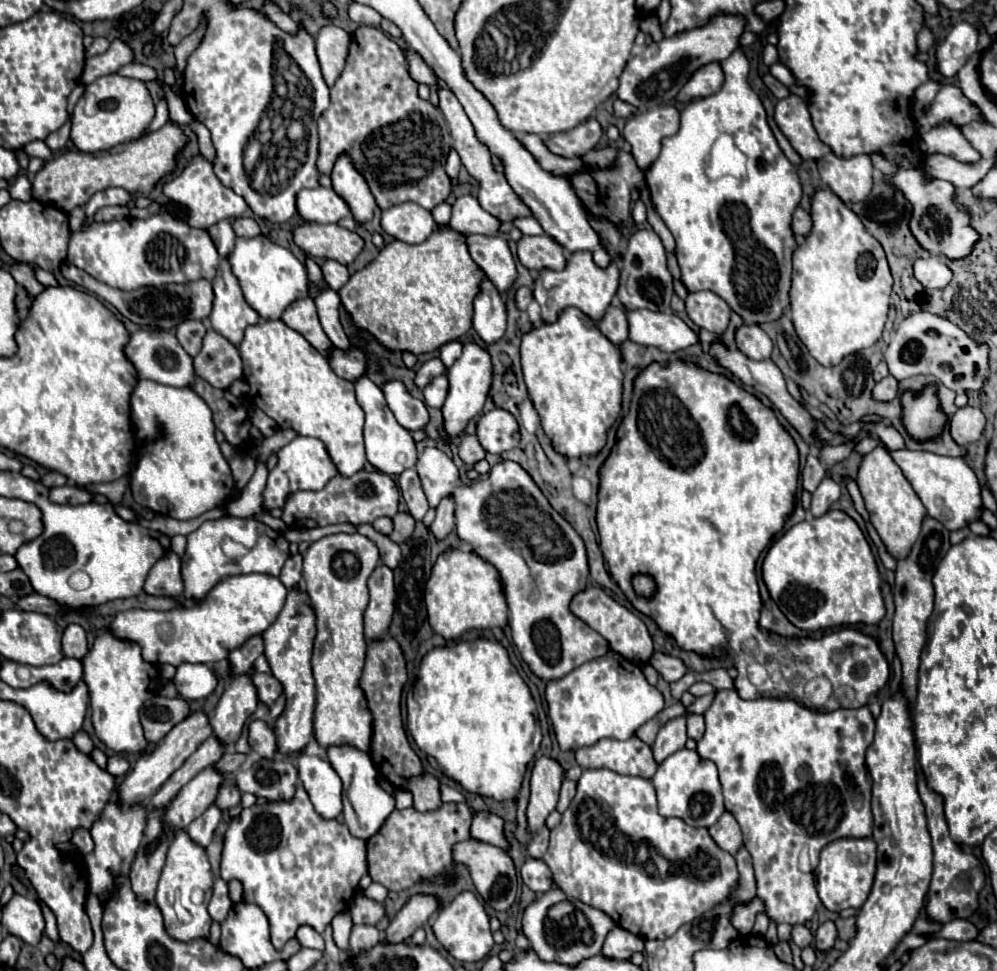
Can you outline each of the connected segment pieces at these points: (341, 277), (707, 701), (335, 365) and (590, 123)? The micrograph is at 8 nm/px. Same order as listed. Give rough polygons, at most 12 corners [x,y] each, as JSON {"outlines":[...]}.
{"outlines":[[[337,260],[321,266],[325,282],[339,290],[349,280],[349,270]],[[715,692],[699,696],[689,712],[703,712],[713,704]],[[333,348],[329,364],[337,376],[355,382],[365,374],[365,354]],[[589,118],[567,132],[545,136],[555,156],[583,158],[603,136]]]}

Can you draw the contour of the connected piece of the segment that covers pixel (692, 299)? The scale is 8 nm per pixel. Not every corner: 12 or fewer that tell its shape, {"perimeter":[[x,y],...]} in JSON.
{"perimeter":[[689,292],[687,314],[703,330],[723,334],[729,304],[715,292]]}

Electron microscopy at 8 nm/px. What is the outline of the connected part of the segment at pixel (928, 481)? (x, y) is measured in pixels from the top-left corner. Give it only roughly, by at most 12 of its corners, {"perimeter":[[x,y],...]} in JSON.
{"perimeter":[[891,452],[947,530],[979,518],[981,486],[957,456]]}

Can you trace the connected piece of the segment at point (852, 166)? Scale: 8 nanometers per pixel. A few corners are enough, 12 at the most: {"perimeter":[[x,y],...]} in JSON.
{"perimeter":[[819,158],[819,174],[845,204],[873,186],[871,158]]}

